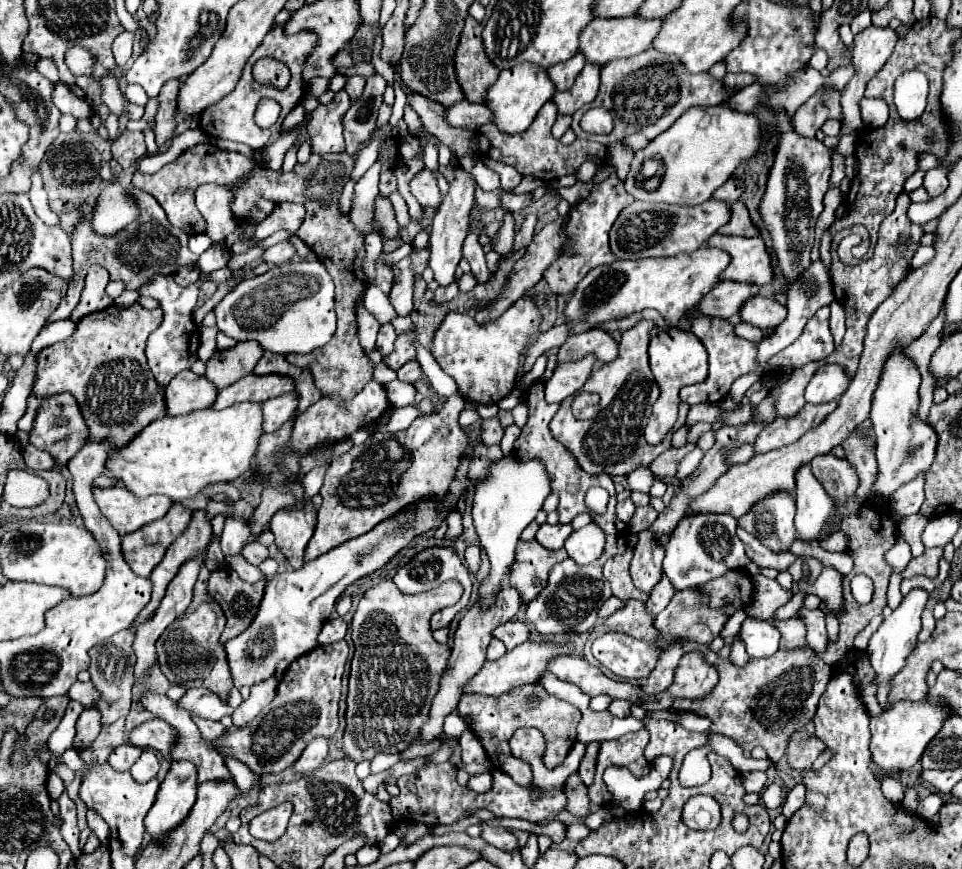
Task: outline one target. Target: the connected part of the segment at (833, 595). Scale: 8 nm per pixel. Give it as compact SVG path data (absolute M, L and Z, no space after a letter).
M804 563L799 590L805 594L816 593L820 599L826 601L830 615L838 619L840 613L842 613L842 575L832 567L824 567L820 577L814 581L814 585L811 585L806 581L808 574L809 568Z

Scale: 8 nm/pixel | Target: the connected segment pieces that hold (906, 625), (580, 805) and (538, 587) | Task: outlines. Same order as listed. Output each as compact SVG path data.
M912 589L908 595L904 595L900 607L894 609L892 615L884 619L884 623L880 625L880 629L870 639L868 655L870 655L872 667L874 667L876 675L878 675L878 701L880 701L880 705L882 705L884 711L890 707L890 703L888 703L888 691L890 691L888 679L892 679L906 665L906 657L912 653L912 649L916 645L916 637L918 637L918 633L922 629L920 615L922 615L922 611L926 607L928 597L930 595L924 589Z
M572 773L572 775L566 779L564 795L566 795L566 809L568 809L574 817L586 817L588 807L590 807L590 799L588 799L588 789L586 789L586 785L580 781L578 773Z
M518 541L514 567L510 567L510 585L518 589L524 603L530 603L544 587L548 571L554 563L564 561L568 555L564 549L550 551L538 541Z

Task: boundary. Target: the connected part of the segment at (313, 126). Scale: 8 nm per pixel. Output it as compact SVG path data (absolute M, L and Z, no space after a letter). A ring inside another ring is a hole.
M342 89L328 105L320 105L310 113L312 121L308 123L306 129L300 131L298 143L302 143L304 135L308 135L312 139L312 153L316 155L344 151L342 117L346 113L346 107L350 107L350 97Z

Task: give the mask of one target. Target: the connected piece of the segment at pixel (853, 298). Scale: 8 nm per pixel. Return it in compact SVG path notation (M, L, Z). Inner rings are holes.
M906 193L898 195L896 201L896 209L882 221L886 225L880 225L878 231L878 243L874 249L874 255L868 261L862 261L858 265L844 265L838 255L836 255L836 241L832 243L832 287L834 287L834 295L836 299L844 305L846 335L842 339L842 345L835 349L831 354L831 363L838 363L844 367L846 374L851 379L856 374L858 367L858 359L862 353L862 343L864 343L864 335L866 335L866 323L870 319L870 315L874 313L874 309L886 299L890 297L890 293L894 291L894 287L906 277L906 273L910 271L908 263L910 257L916 253L918 249L918 241L924 235L922 227L914 225L908 221L906 211L910 207L910 197Z

